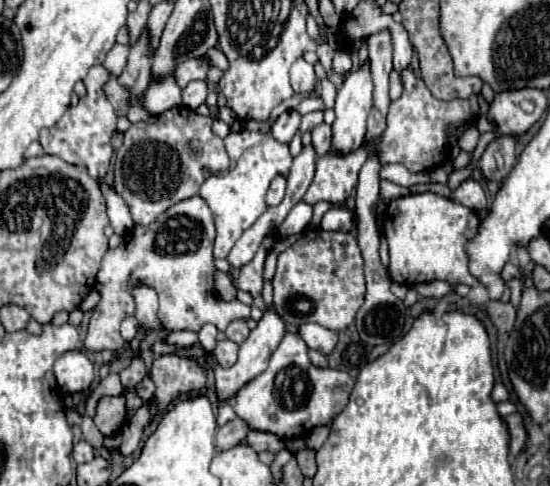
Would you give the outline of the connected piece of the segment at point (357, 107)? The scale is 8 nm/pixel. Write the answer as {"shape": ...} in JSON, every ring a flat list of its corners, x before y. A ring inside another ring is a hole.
{"shape":[[369,62,351,72,337,92,335,122,331,148,341,154,349,154,363,144,367,116,373,106,373,80,369,74]]}

